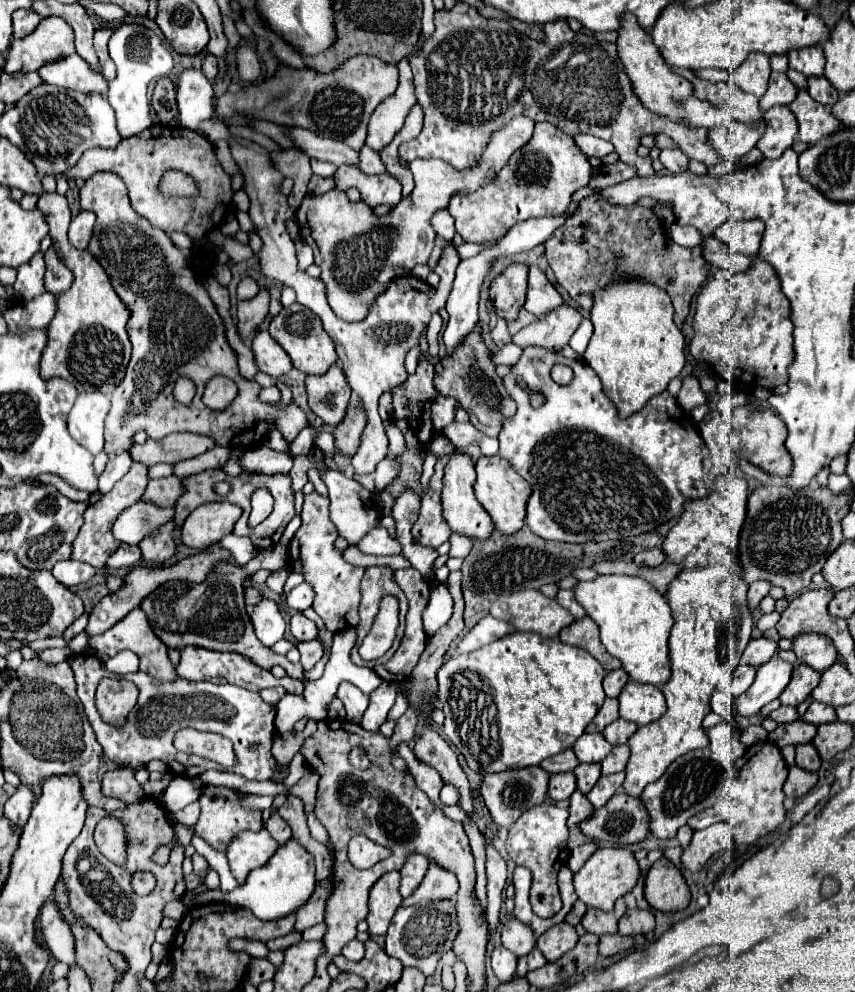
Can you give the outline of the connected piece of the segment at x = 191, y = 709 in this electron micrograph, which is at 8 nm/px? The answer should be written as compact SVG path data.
M72 655L68 659L72 673L78 683L78 697L84 705L84 711L88 715L88 721L96 733L98 743L104 749L104 755L112 759L120 767L132 767L140 769L152 759L164 761L172 773L184 775L188 779L202 775L204 771L178 771L178 769L222 769L220 765L198 757L198 755L184 755L172 745L174 733L184 727L194 727L198 731L212 731L218 733L234 743L238 765L234 769L228 769L232 773L242 775L248 781L272 781L276 761L270 753L276 727L274 727L274 715L276 709L268 705L260 693L250 693L246 689L234 687L234 685L212 685L212 683L194 683L176 679L172 683L156 681L154 677L148 677L146 673L132 673L126 679L130 679L138 689L140 697L134 707L134 711L128 715L128 723L124 729L114 729L112 725L106 725L100 719L100 713L94 707L94 691L96 691L96 667L104 667L104 663L96 655Z

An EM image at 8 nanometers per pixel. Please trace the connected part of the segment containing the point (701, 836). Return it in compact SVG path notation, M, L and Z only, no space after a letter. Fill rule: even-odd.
M718 822L708 829L694 831L690 845L682 853L682 865L684 865L684 869L698 873L698 871L702 871L702 867L706 865L706 861L714 853L721 850L730 850L733 842L735 841L732 829L727 823Z

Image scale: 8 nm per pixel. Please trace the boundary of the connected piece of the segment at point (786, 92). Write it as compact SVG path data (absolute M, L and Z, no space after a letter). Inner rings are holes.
M772 71L768 91L760 99L760 109L768 111L774 105L790 105L796 99L796 93L798 93L798 89L790 83L790 79L784 73Z

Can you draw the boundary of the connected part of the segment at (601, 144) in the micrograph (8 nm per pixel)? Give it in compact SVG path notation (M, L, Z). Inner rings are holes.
M574 135L574 145L588 157L604 157L608 153L614 151L612 143L604 141L604 139L598 139L598 137L592 137L592 135Z

